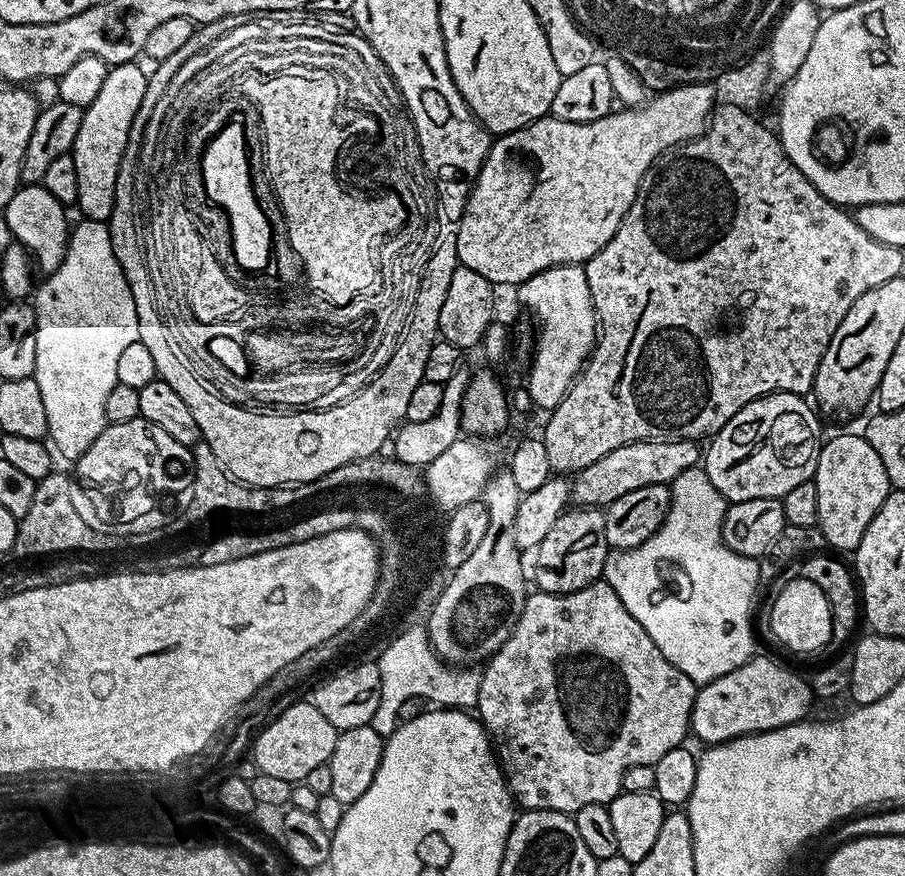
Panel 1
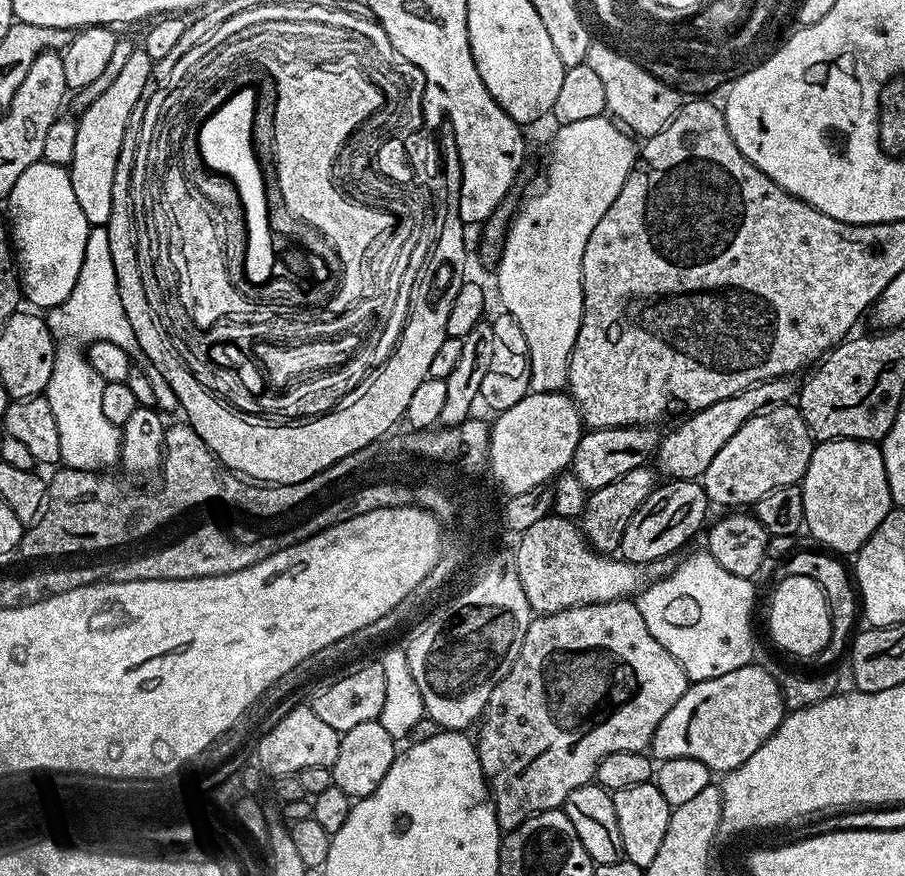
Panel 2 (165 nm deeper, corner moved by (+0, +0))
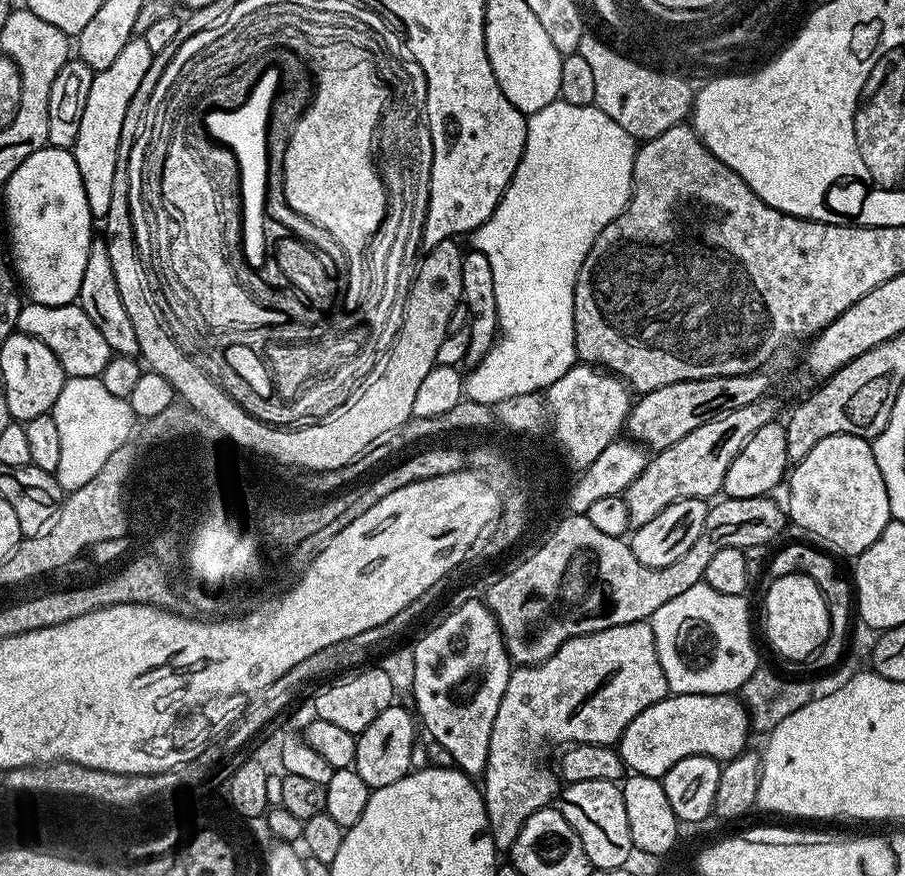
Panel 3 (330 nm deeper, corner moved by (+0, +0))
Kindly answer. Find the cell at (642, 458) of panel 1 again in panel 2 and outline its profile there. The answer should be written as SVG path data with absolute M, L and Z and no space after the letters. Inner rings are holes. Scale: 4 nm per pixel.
M779 376L773 380L763 380L761 384L742 390L737 396L722 398L722 402L714 402L714 406L706 406L701 412L693 412L681 419L673 432L667 432L660 439L656 450L655 463L660 463L659 471L673 480L700 480L704 471L714 462L714 454L750 422L750 418L760 415L769 406L784 406L795 401L798 396L798 384L792 376Z

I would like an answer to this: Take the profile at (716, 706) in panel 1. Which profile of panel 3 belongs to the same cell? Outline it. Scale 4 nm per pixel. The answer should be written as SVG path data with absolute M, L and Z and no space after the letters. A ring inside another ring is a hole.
M669 694L654 702L626 730L618 741L625 769L637 776L663 778L682 758L709 756L727 762L749 747L750 725L744 701L732 694Z

